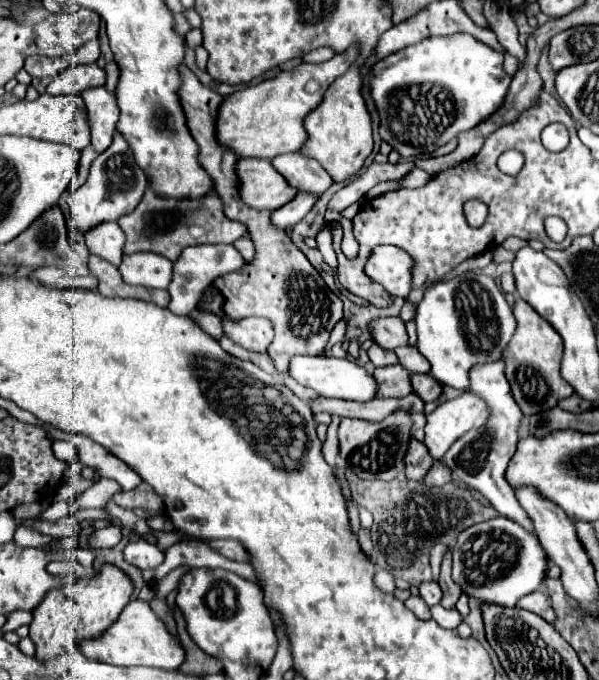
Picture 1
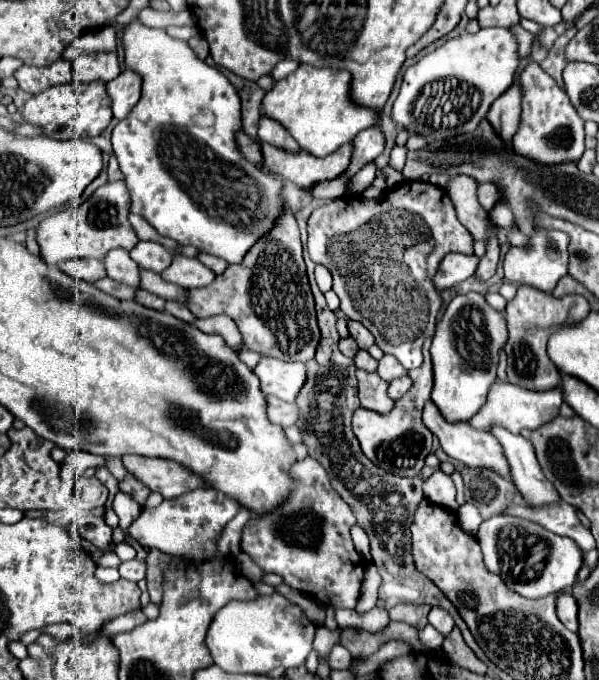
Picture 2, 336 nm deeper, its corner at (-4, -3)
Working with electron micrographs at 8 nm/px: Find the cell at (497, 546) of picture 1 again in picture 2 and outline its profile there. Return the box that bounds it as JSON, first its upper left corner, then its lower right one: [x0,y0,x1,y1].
[477,514,583,598]

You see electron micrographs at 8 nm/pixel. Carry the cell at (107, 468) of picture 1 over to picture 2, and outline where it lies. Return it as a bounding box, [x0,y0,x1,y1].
[121,454,203,498]

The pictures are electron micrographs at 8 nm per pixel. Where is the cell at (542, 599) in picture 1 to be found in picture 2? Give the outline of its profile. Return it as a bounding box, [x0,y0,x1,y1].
[557,592,577,632]

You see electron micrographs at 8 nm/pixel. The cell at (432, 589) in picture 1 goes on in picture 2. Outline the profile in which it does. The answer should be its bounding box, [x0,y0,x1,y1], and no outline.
[429,606,455,634]

